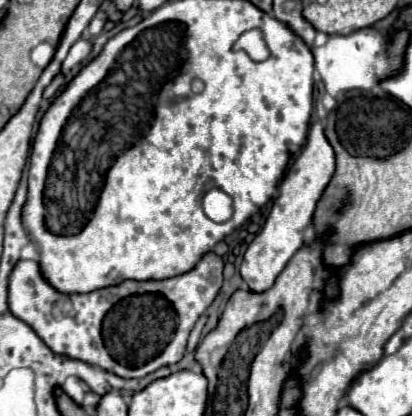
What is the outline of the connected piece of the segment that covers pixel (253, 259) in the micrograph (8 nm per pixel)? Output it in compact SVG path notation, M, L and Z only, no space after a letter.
M312 123L306 147L288 169L284 181L278 187L278 197L272 203L272 209L270 209L270 215L266 217L264 227L260 229L260 233L254 237L254 241L248 245L244 253L244 261L240 265L240 277L248 285L248 291L262 293L270 289L276 277L286 267L286 263L292 259L292 255L302 247L304 231L310 225L314 207L332 175L334 175L334 151L324 137L322 125Z

